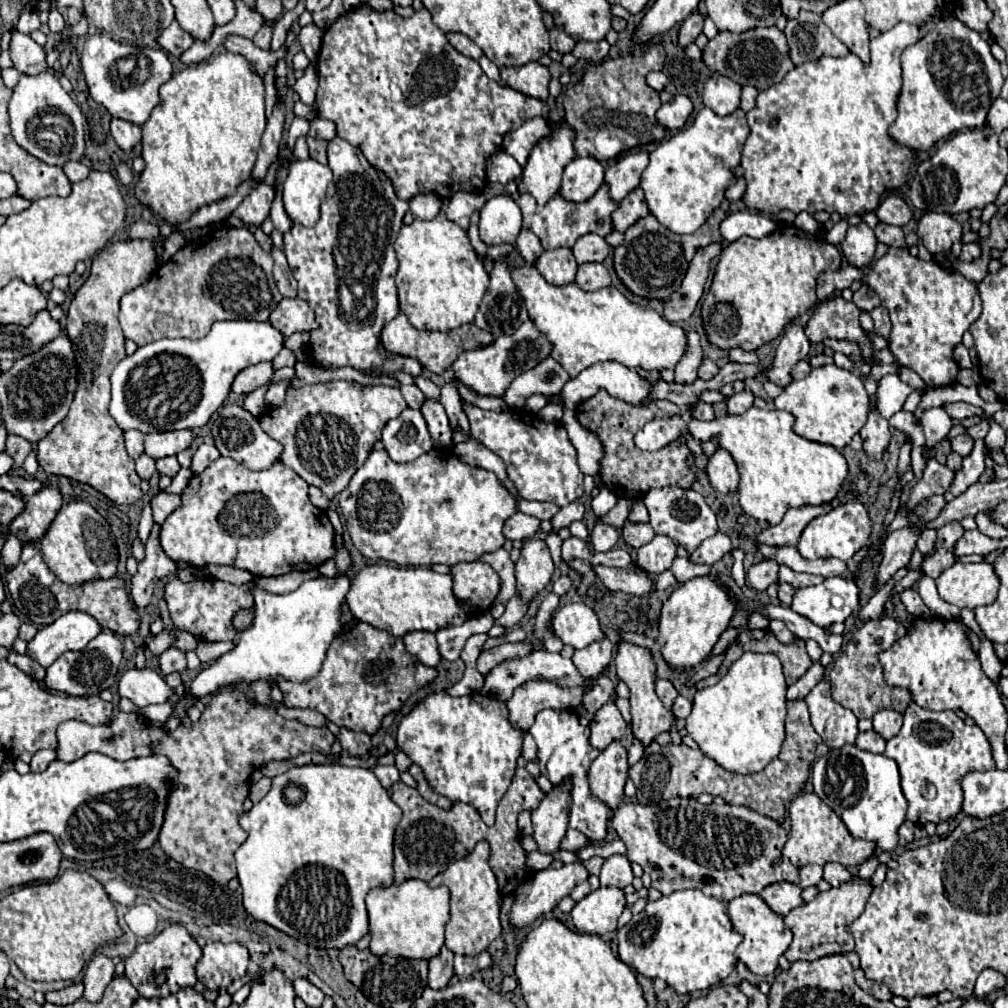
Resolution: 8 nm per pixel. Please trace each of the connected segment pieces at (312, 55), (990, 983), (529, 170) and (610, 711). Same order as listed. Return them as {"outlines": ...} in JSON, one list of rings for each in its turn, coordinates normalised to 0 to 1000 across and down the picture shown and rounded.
{"outlines":[[[[305,25],[299,29],[297,33],[297,41],[301,47],[301,53],[307,57],[307,61],[313,64],[313,59],[316,55],[316,47],[318,47],[318,39],[320,39],[320,31],[314,25]]],[[[975,961],[967,975],[967,987],[979,989],[983,983],[993,983],[999,979],[999,969],[987,961]]],[[[555,118],[555,120],[547,120],[547,134],[545,136],[539,136],[527,150],[525,154],[525,160],[519,168],[519,182],[515,184],[515,189],[517,191],[527,191],[535,203],[543,201],[557,186],[557,176],[559,176],[559,168],[561,164],[570,158],[570,146],[568,146],[568,140],[570,140],[570,130],[568,126],[561,120],[561,118]]],[[[600,697],[592,707],[588,717],[584,719],[586,723],[586,739],[594,745],[598,745],[602,739],[606,739],[608,735],[616,733],[622,725],[622,717],[616,711],[614,703],[610,701],[610,697]]]]}

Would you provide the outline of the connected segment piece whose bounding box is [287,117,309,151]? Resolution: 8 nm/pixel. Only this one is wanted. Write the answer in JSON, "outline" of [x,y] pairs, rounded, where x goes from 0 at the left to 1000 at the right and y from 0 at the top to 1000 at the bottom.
{"outline":[[[293,116],[287,130],[285,130],[285,144],[289,146],[289,150],[293,148],[293,138],[299,136],[299,134],[305,134],[305,132],[307,132],[307,120],[299,118],[299,116]]]}

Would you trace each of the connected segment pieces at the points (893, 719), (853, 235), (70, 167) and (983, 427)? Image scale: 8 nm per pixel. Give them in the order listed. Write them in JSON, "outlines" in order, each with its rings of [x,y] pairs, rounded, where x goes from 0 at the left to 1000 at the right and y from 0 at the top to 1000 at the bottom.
{"outlines":[[[[876,703],[872,707],[868,707],[866,711],[866,723],[876,731],[876,733],[884,733],[892,727],[896,719],[896,709],[884,703]]],[[[852,221],[840,227],[840,235],[834,241],[834,249],[838,257],[848,265],[860,265],[866,259],[868,251],[868,231],[860,221]]],[[[70,160],[70,162],[66,162],[66,164],[63,166],[63,170],[64,170],[64,174],[68,176],[70,182],[74,182],[74,180],[82,180],[82,178],[88,174],[88,166],[82,164],[82,162],[78,162],[78,160]]],[[[975,416],[973,420],[969,420],[969,422],[961,424],[961,426],[959,426],[959,432],[961,432],[963,436],[975,438],[975,436],[977,436],[977,432],[979,432],[979,428],[981,428],[981,420],[979,420],[979,416]]]]}

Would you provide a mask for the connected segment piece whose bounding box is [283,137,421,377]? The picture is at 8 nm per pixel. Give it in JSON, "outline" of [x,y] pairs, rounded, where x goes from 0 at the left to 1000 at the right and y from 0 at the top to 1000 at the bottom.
{"outline":[[[332,136],[326,140],[324,154],[330,182],[318,201],[318,217],[313,225],[291,223],[283,231],[281,243],[297,281],[297,295],[309,303],[316,320],[316,326],[309,328],[307,356],[322,366],[346,362],[352,366],[402,368],[412,374],[418,370],[414,356],[384,350],[376,340],[380,322],[396,311],[392,285],[396,261],[390,243],[406,201],[392,193],[384,174],[368,166],[356,146]]]}

